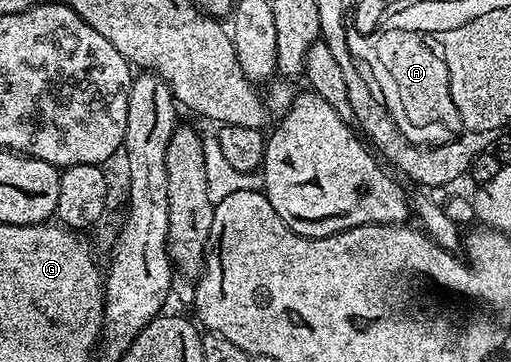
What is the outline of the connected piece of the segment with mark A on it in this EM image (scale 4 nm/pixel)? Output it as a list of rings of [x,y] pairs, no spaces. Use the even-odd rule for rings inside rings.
[[[386,26],[377,32],[368,33],[367,36],[361,36],[356,30],[351,31],[350,52],[364,66],[372,66],[371,72],[376,72],[368,74],[369,79],[376,85],[382,101],[389,106],[390,119],[400,130],[400,134],[404,134],[404,138],[419,146],[446,146],[457,132],[463,131],[456,102],[452,102],[450,71],[445,55],[438,50],[428,54],[428,50],[424,50],[420,42],[412,38],[409,27]],[[386,38],[400,38],[404,48],[398,56],[384,58],[384,64],[380,50],[384,50]]]

